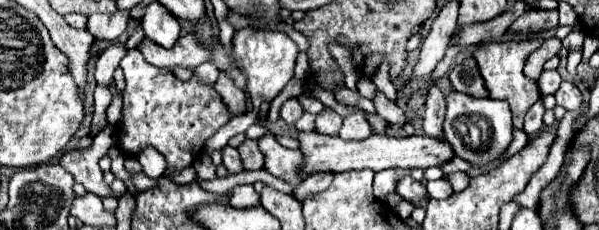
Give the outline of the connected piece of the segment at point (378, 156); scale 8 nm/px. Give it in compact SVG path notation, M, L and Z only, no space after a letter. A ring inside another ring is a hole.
M300 133L300 151L304 155L302 159L302 175L308 177L312 173L320 171L330 171L330 173L340 173L340 171L352 171L352 169L372 169L372 171L382 171L388 167L402 167L402 169L428 169L428 167L440 167L448 159L454 157L452 147L448 143L442 143L440 139L432 137L382 137L382 135L372 135L364 141L344 141L340 137L330 137L322 133Z

